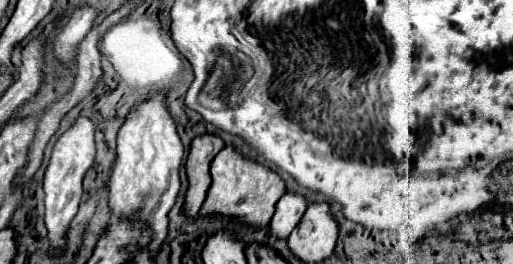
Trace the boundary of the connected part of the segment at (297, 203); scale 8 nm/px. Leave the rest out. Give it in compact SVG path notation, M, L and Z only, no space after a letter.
M285 193L275 205L275 215L269 223L267 235L275 237L275 239L287 239L289 233L295 229L295 225L301 221L305 209L307 209L305 197Z

